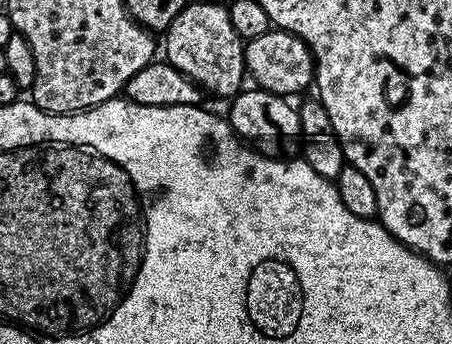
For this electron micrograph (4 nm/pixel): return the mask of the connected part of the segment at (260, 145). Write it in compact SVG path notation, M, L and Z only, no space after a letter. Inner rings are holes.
M245 87L231 97L232 104L226 111L226 119L241 140L257 152L273 158L296 158L301 155L302 126L297 105L291 99L279 96L265 88Z

